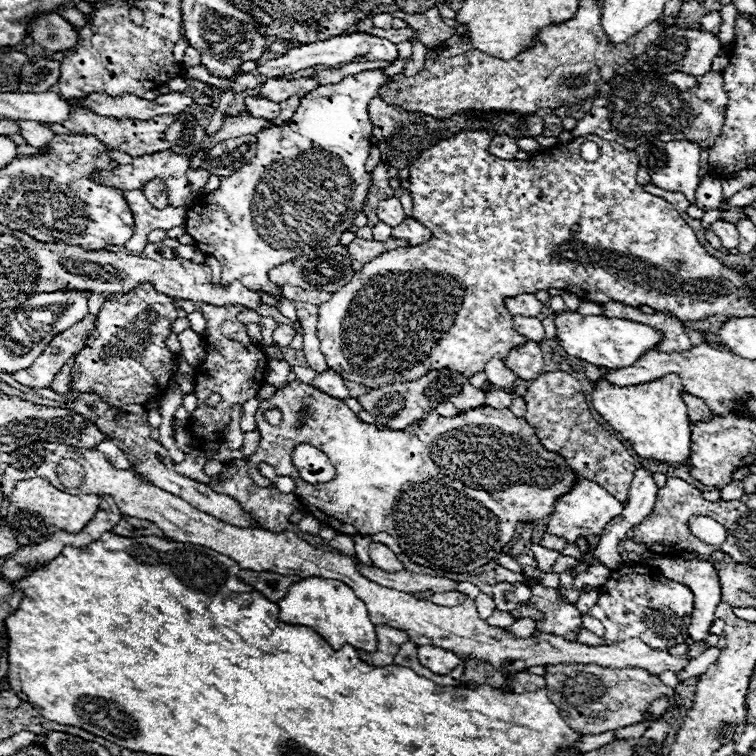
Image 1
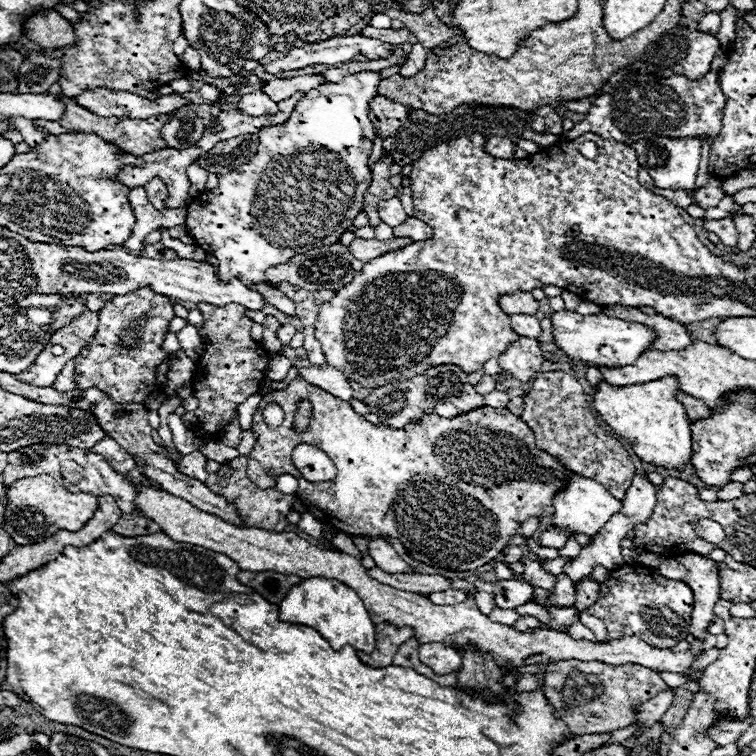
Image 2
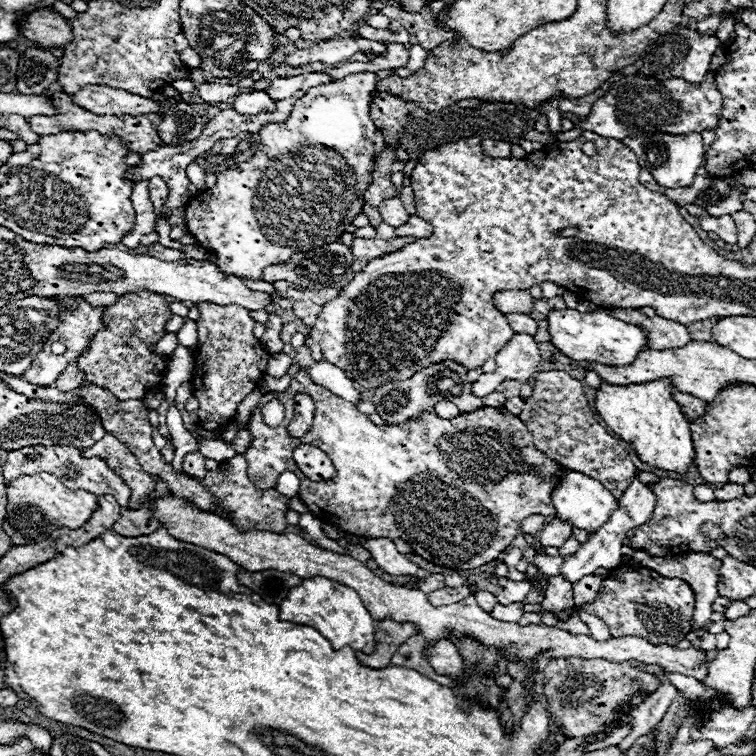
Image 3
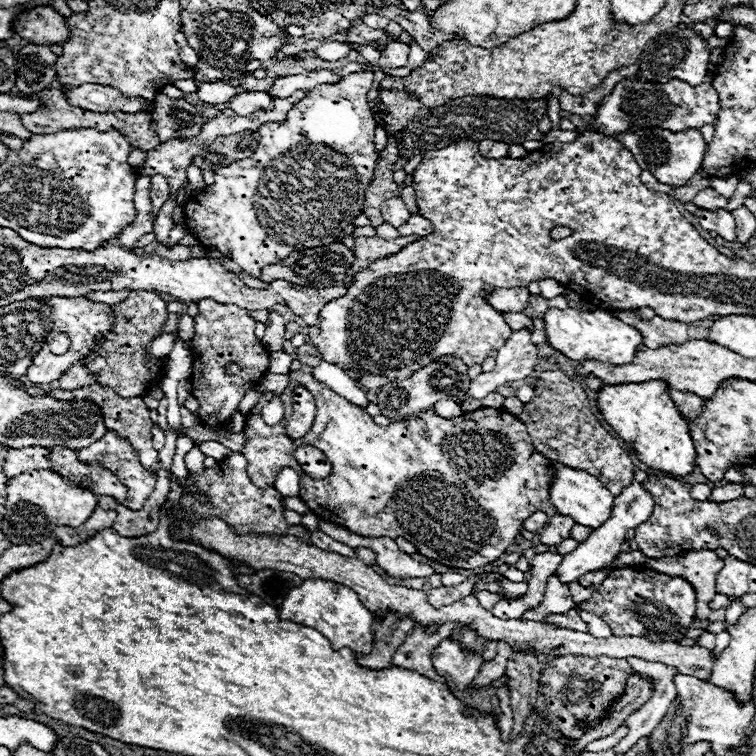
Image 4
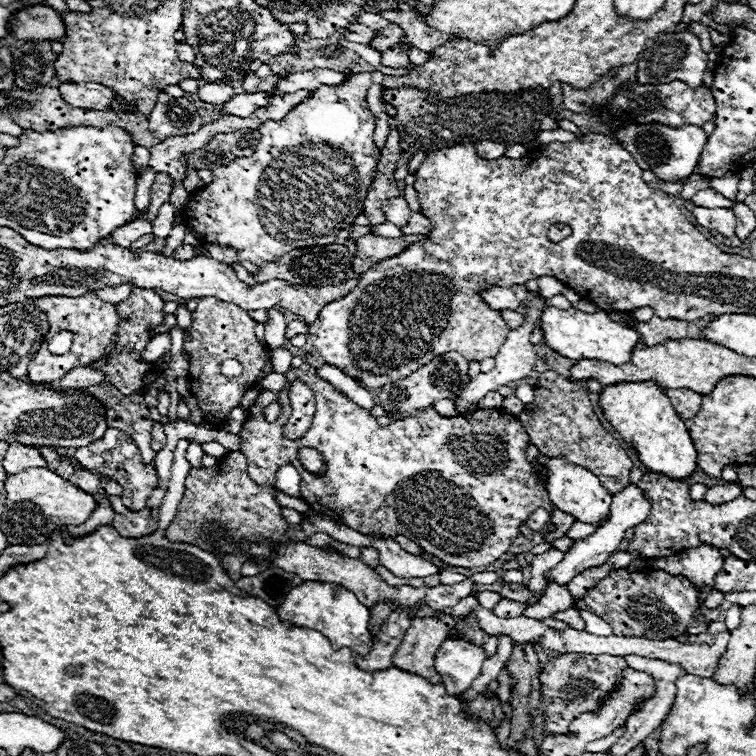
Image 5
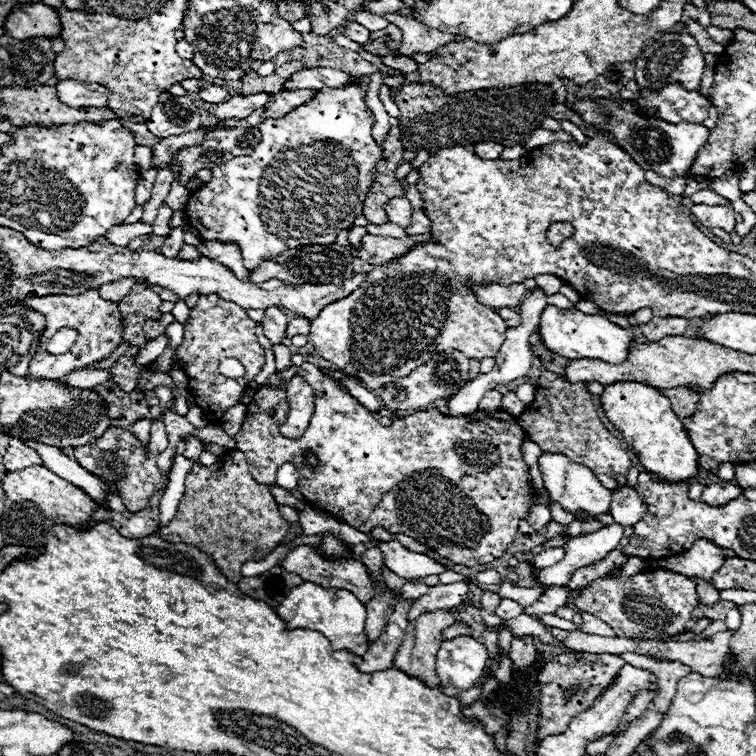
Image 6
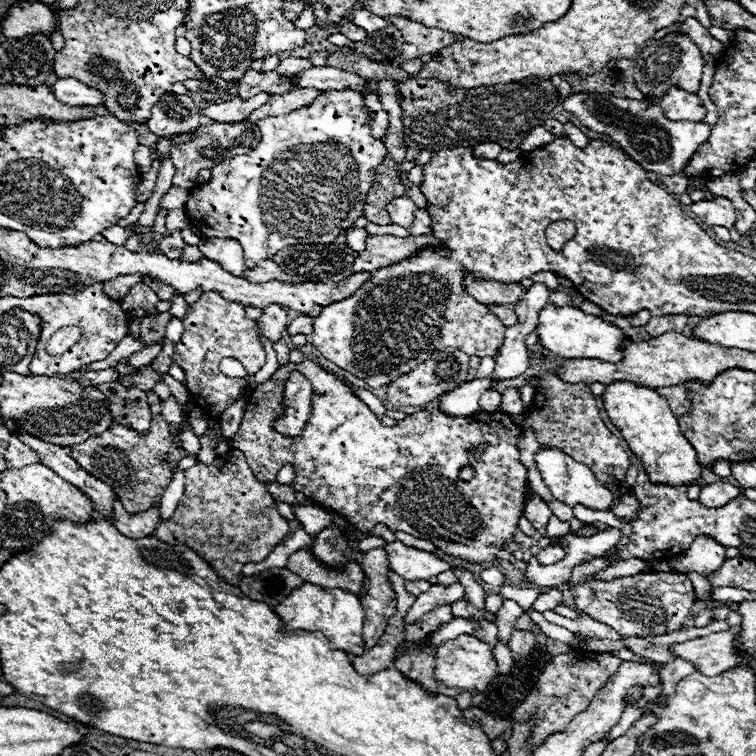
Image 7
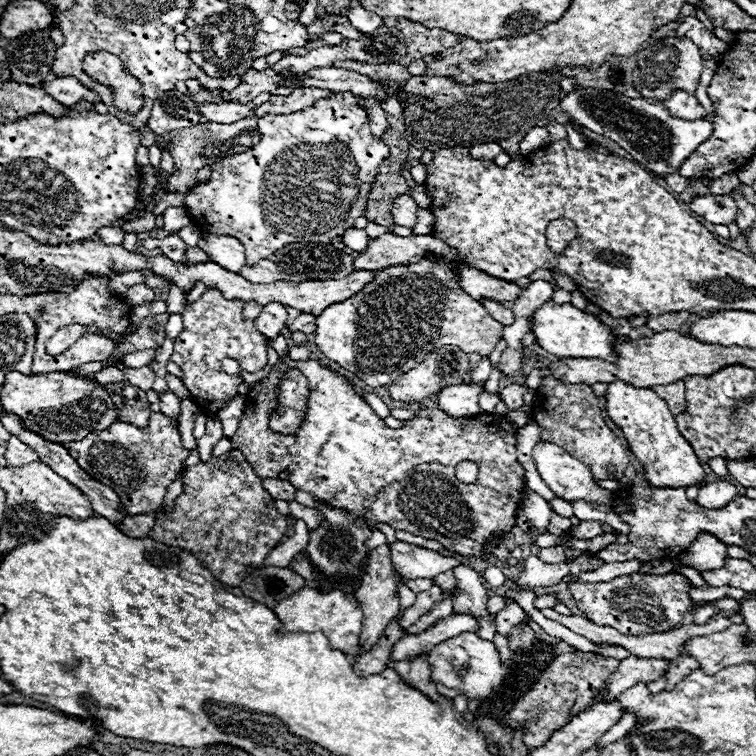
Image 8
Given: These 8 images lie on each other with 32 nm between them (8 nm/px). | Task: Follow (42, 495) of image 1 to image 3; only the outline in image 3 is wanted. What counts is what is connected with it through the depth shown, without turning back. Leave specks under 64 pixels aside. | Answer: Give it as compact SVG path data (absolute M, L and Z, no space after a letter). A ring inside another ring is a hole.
M40 472L40 474L24 474L8 484L8 504L6 504L6 518L2 530L12 538L14 544L32 544L42 542L48 538L48 524L60 528L80 528L92 512L98 508L98 498L86 490L70 490L66 488L54 474Z

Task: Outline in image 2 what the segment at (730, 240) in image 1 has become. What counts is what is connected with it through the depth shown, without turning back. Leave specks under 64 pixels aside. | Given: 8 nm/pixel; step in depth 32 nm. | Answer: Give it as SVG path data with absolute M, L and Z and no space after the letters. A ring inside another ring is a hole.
M720 218L720 220L704 220L704 230L718 234L722 244L736 246L738 244L738 230L732 222L732 218Z

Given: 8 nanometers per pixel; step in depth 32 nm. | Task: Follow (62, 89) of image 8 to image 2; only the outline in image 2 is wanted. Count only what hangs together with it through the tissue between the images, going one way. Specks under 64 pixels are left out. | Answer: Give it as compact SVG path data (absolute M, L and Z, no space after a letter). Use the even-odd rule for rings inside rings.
M108 88L84 90L74 100L78 106L84 106L100 116L128 116L128 118L148 118L156 114L168 114L184 104L190 104L180 94L148 100L136 94L128 94L128 92L112 92Z

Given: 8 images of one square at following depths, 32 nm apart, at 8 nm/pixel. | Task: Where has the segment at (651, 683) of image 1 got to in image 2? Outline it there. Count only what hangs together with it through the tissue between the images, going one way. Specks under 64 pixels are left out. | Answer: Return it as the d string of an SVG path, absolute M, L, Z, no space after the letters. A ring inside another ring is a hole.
M580 660L550 662L546 664L542 678L542 692L548 704L554 706L556 716L568 726L574 736L612 732L616 728L634 724L634 710L666 688L656 672L642 666L608 666L604 662Z

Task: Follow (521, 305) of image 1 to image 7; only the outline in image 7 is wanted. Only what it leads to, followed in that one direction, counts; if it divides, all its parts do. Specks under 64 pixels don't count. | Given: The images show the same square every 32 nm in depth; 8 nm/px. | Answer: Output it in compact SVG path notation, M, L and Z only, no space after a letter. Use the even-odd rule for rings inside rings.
M474 274L464 276L464 288L482 304L516 304L524 294L520 284L504 284L496 280L474 278Z

